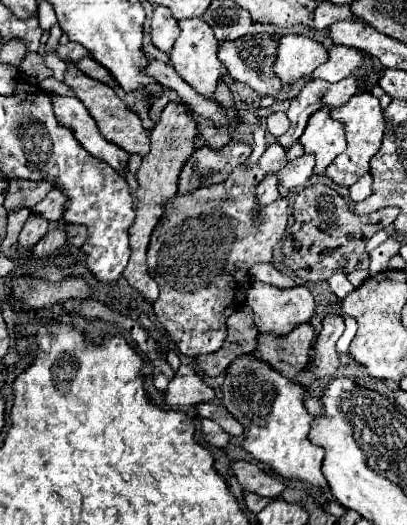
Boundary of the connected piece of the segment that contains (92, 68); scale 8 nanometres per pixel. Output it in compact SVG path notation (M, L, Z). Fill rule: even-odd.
M84 57L84 59L80 59L80 61L76 63L76 67L78 67L80 71L84 71L88 77L92 77L92 79L96 79L96 81L108 85L108 87L112 87L116 93L122 91L122 89L118 87L116 79L112 79L112 75L110 75L104 67L100 67L100 63L96 63L92 57Z

